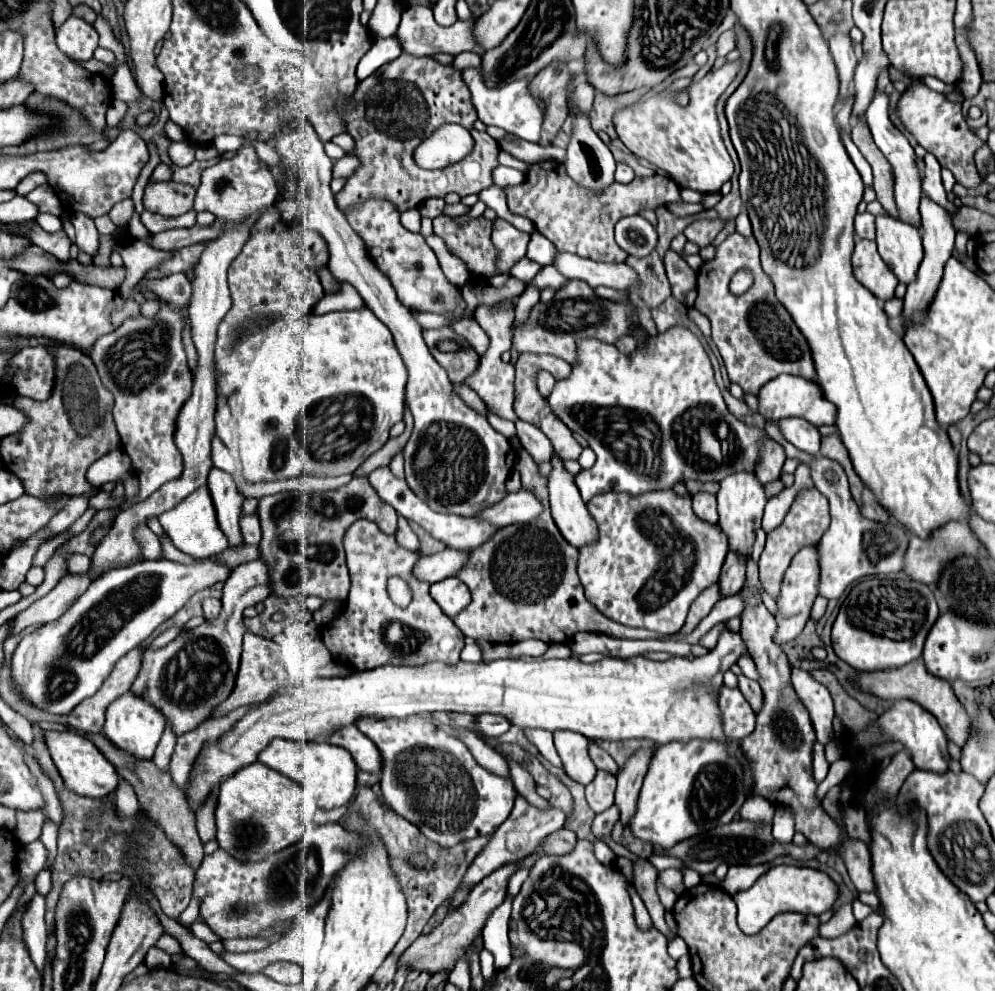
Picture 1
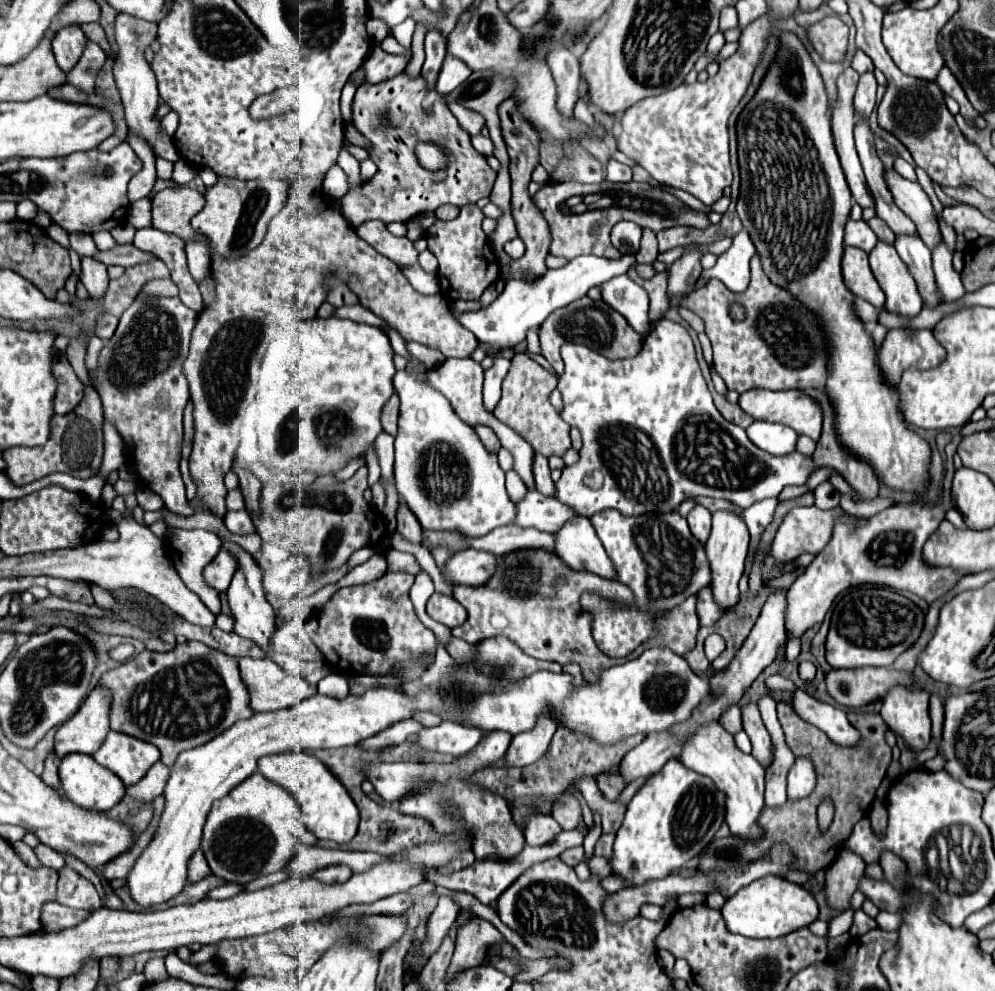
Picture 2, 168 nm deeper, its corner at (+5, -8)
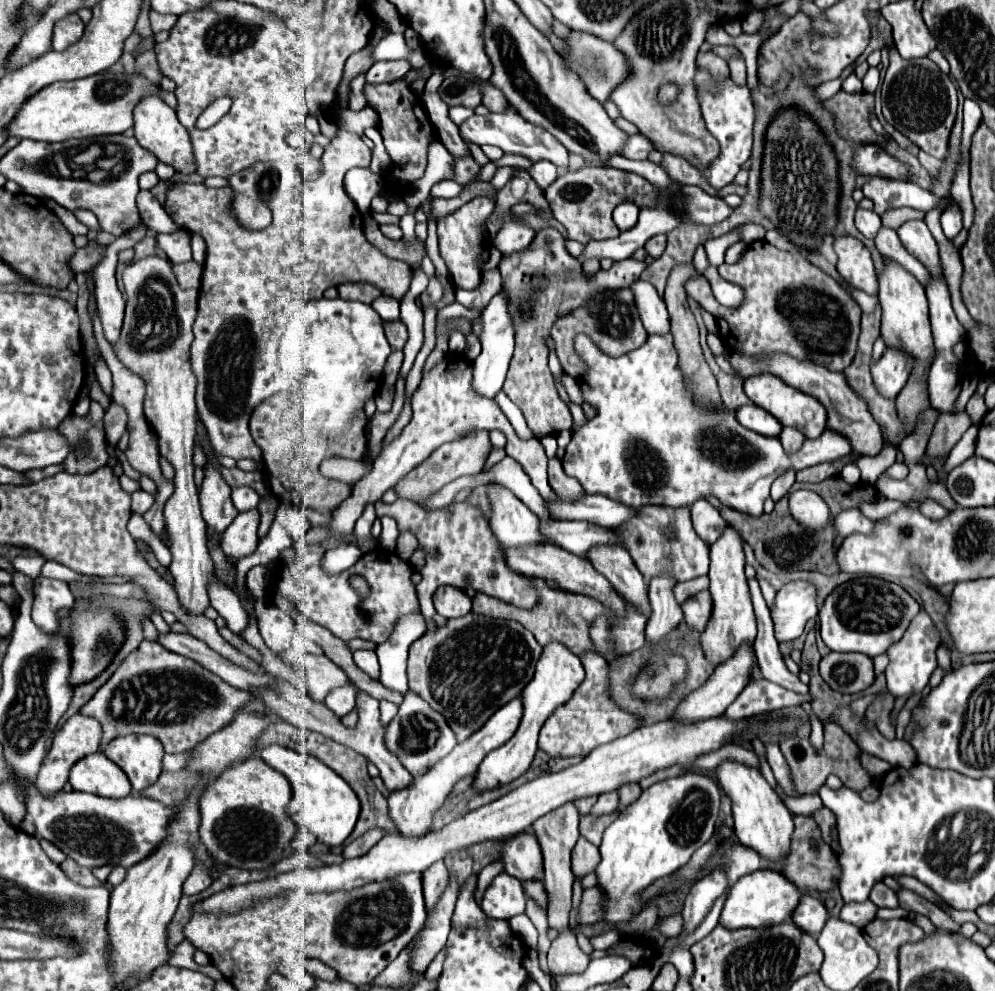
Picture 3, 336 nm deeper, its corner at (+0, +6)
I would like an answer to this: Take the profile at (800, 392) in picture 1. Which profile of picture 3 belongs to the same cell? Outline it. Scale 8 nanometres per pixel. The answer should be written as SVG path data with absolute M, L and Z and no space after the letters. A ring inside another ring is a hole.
M766 372L766 374L760 374L760 376L746 378L744 380L744 392L756 406L774 414L784 426L798 428L800 432L804 432L806 438L818 438L826 430L826 410L824 410L824 406L816 398L804 394L802 390L784 384L784 380L778 380L778 376L772 376L772 374Z

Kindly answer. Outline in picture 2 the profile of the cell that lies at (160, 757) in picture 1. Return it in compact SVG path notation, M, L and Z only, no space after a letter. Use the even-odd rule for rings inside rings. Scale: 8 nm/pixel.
M157 762L155 766L151 766L147 776L139 784L135 784L135 786L131 786L131 790L127 790L127 794L135 794L137 800L147 800L147 802L153 800L163 794L167 774L169 774L169 768L163 766L163 762Z

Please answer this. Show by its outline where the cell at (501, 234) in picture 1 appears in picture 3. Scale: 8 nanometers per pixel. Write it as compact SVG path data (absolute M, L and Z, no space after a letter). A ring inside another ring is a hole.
M510 222L510 224L504 224L500 228L500 232L494 236L494 246L502 254L512 254L512 252L528 248L534 234L536 232L532 228L520 224L520 222Z

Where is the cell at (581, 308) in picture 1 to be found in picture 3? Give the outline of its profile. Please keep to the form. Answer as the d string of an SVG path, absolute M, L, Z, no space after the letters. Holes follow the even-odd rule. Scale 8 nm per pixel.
M620 288L620 290L600 290L600 292L594 292L592 296L588 296L586 304L582 304L580 308L572 310L570 314L562 316L560 320L556 320L556 324L552 326L552 340L554 340L554 346L556 346L556 354L558 354L558 360L562 364L562 370L566 374L570 374L572 378L580 378L582 372L584 372L584 364L582 360L574 354L574 348L572 348L572 342L574 342L574 336L578 332L584 332L588 334L598 346L600 350L604 350L606 354L610 356L622 356L638 346L642 346L648 338L640 318L638 318L638 310L634 306L634 298L632 298L632 292L628 288Z

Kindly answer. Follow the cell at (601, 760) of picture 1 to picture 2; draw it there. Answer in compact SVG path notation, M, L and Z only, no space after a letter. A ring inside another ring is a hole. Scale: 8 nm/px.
M603 774L599 778L599 790L605 794L607 800L617 800L625 786L627 786L627 782L619 774L613 774L613 776L605 776Z

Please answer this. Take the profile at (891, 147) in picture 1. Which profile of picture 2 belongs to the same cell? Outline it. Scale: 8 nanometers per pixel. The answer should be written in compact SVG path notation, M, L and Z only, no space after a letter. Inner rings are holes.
M897 236L895 248L899 258L909 268L909 274L913 276L917 290L923 298L923 304L927 308L935 308L943 302L943 296L937 288L933 266L931 266L931 250L923 244L919 236Z

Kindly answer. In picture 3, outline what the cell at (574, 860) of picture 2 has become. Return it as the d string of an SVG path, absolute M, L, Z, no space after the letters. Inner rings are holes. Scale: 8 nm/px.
M584 836L578 838L574 850L572 850L572 872L578 876L586 876L600 864L600 850L592 842L584 840Z

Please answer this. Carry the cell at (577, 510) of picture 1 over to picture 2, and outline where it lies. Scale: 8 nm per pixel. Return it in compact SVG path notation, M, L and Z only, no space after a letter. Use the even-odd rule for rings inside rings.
M577 518L575 522L569 522L555 534L555 540L557 556L567 562L571 570L593 572L601 578L617 580L617 570L605 554L605 548L597 538L589 518Z

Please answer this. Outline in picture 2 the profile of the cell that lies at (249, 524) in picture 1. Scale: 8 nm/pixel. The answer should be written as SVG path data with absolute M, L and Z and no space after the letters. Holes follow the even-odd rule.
M247 510L227 512L225 514L225 526L233 534L251 534L253 532L253 522L251 522Z

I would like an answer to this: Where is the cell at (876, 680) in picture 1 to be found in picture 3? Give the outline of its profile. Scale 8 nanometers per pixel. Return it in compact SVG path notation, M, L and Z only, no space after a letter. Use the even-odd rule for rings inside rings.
M830 652L820 662L820 674L832 690L856 694L874 682L874 664L872 658L864 654Z

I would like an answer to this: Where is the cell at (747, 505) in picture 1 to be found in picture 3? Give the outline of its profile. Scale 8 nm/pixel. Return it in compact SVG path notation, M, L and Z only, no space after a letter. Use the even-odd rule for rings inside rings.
M726 526L722 536L710 546L710 592L714 600L712 618L702 634L702 648L706 658L718 666L728 660L734 650L748 640L756 638L756 616L754 606L748 596L748 580L744 576L744 540L734 526Z

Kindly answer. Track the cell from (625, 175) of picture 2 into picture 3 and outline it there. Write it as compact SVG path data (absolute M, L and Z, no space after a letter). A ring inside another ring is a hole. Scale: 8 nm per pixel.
M634 134L634 136L628 136L620 154L630 160L646 160L650 150L652 150L652 144L642 134Z

